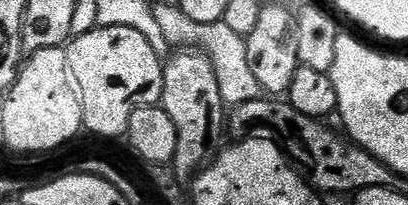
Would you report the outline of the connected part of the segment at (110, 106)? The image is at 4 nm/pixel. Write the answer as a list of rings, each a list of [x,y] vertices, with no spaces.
[[[99,25],[87,33],[78,34],[66,46],[66,50],[71,80],[75,82],[83,104],[83,127],[88,134],[91,132],[99,137],[122,138],[129,127],[133,111],[143,105],[159,105],[162,102],[165,61],[157,55],[157,51],[153,51],[153,47],[149,47],[149,39],[145,39],[141,31],[133,31],[133,27],[124,25]]]

